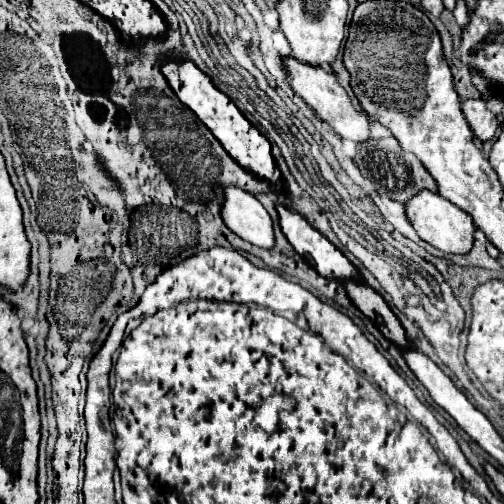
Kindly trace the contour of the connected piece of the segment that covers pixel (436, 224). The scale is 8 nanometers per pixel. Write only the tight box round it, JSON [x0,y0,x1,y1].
[406,190,474,254]

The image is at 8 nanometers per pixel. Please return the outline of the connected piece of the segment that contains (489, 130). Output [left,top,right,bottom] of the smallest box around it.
[462,100,498,142]

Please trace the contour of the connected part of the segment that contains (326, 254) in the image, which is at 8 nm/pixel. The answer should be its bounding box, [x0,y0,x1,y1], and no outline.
[276,204,360,280]

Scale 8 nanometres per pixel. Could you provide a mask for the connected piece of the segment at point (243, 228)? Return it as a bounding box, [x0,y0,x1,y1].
[220,184,272,248]

